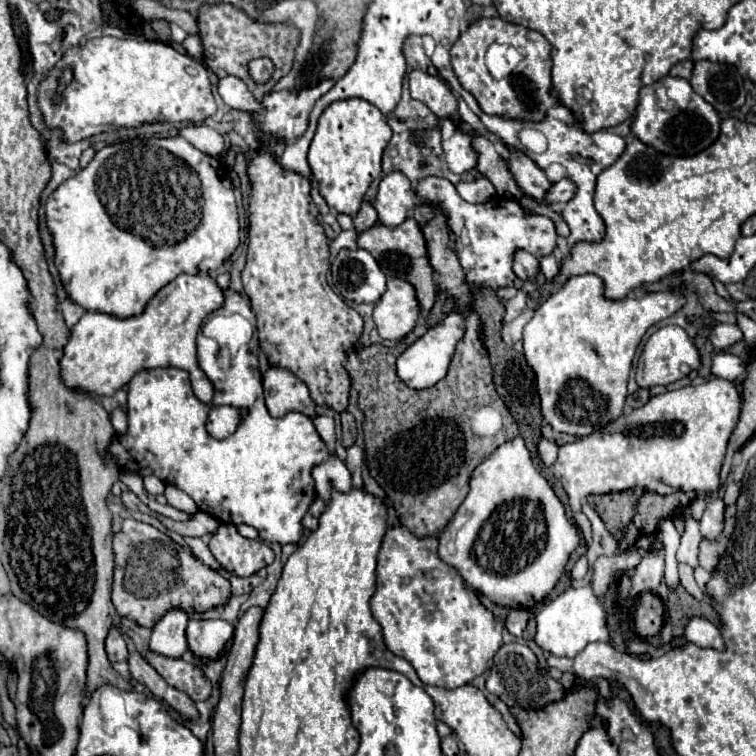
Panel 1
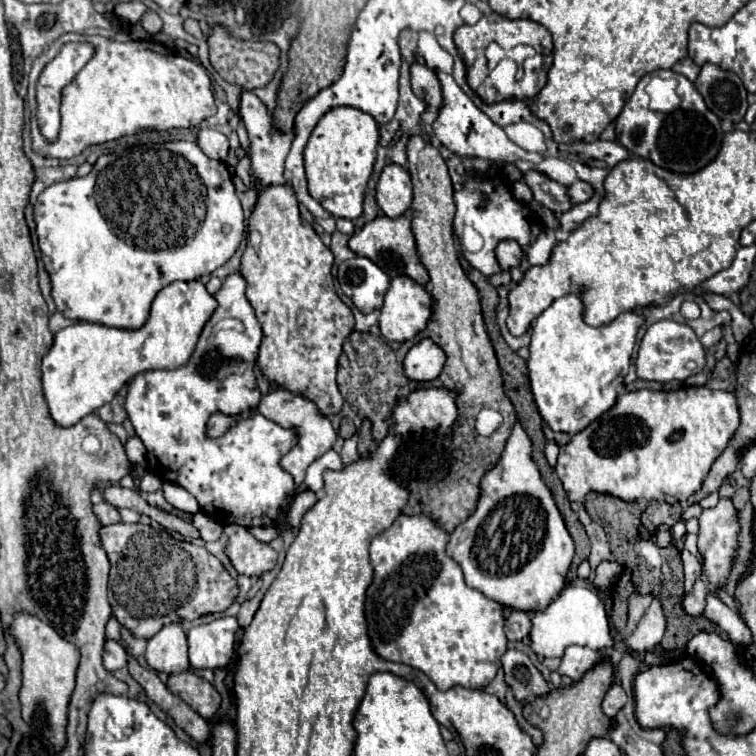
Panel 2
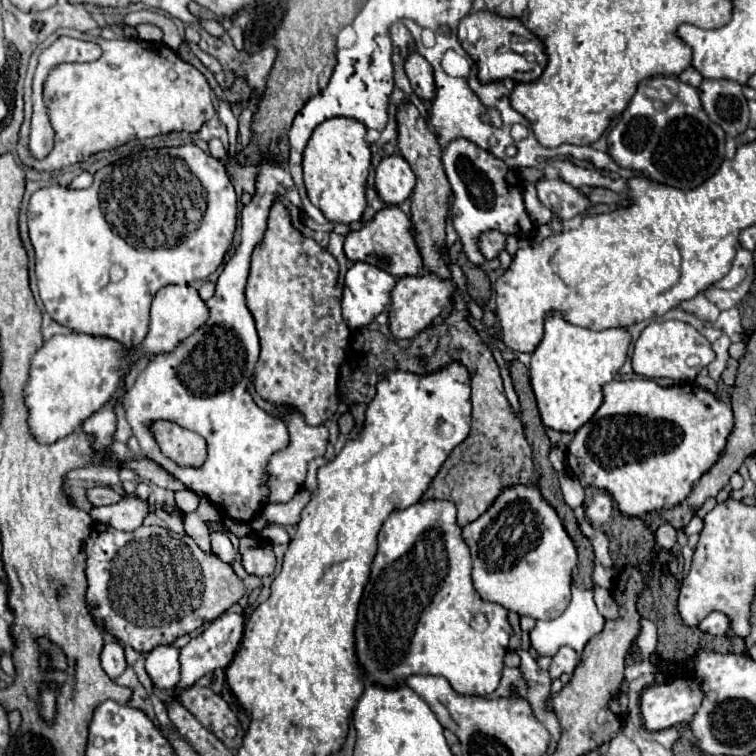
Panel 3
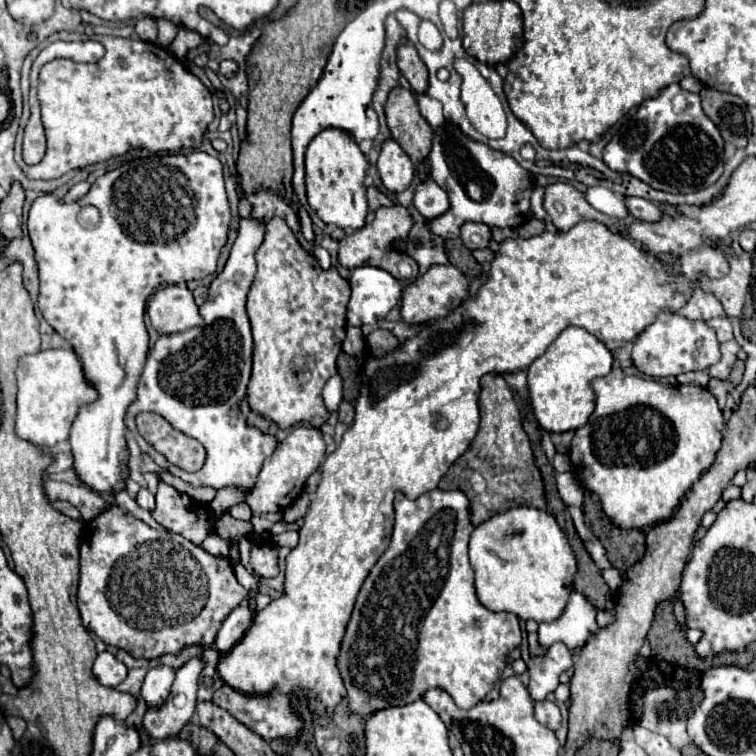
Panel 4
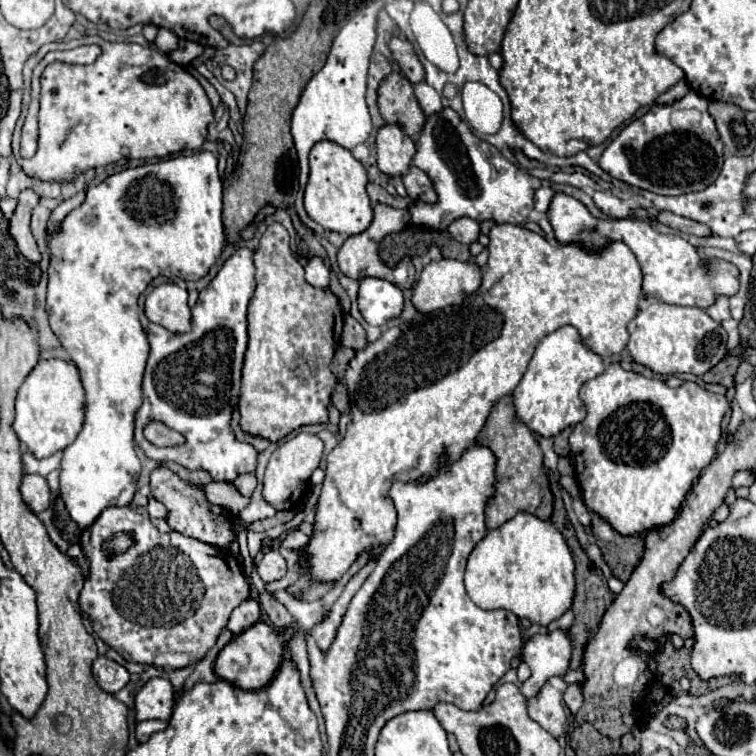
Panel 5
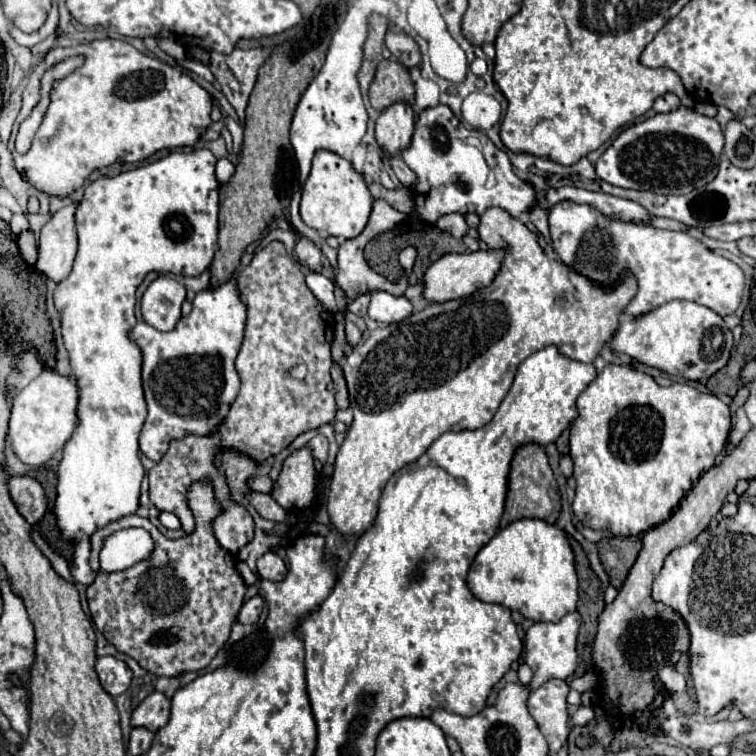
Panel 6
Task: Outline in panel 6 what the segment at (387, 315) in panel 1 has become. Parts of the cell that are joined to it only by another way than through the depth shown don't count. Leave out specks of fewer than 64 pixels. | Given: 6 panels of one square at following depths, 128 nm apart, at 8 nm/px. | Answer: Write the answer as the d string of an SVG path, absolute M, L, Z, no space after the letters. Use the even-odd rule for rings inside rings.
M478 250L464 254L444 254L424 272L424 292L422 296L428 302L448 302L462 296L470 296L472 292L488 286L496 272L500 270L504 252L502 250Z

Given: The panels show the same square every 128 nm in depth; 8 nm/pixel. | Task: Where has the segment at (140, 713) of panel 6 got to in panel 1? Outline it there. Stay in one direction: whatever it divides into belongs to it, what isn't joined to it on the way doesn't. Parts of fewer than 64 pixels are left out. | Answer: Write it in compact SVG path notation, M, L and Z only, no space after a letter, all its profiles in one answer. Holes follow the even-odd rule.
M170 608L152 628L152 638L150 638L150 650L164 654L164 656L172 656L172 658L180 658L186 650L186 622L188 622L188 614L180 608Z

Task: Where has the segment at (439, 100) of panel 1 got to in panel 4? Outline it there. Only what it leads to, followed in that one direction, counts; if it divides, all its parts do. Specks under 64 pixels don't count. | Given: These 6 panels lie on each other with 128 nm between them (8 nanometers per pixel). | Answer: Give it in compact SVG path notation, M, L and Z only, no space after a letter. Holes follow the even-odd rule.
M404 44L398 48L398 68L410 82L416 94L424 94L428 88L428 68L420 60L414 44Z

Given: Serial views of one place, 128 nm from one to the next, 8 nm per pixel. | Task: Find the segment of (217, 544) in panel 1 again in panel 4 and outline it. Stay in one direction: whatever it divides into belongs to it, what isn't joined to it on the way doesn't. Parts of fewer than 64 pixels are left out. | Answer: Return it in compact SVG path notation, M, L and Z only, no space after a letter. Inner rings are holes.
M252 546L250 566L262 578L278 576L278 552L272 546Z

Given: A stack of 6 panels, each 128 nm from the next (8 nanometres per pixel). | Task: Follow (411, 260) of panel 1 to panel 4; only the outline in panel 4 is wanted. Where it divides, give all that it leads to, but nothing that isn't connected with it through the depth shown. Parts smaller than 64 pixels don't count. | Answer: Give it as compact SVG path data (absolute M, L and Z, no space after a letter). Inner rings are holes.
M394 204L390 208L378 208L376 210L376 218L372 220L372 224L348 234L344 240L340 240L340 252L338 252L338 260L342 266L346 268L356 268L356 266L376 266L376 268L382 268L386 272L390 272L394 278L402 280L400 272L398 272L398 264L404 260L404 254L394 250L394 242L396 240L406 240L408 238L408 232L412 228L412 218L410 218L410 212L400 206L400 204Z

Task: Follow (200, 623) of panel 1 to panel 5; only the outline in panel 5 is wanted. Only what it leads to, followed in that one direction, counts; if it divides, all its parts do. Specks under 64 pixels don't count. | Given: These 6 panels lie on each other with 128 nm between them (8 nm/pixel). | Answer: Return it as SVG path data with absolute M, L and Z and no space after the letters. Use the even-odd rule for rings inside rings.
M246 600L242 602L230 616L228 620L228 630L238 636L240 632L244 632L246 628L250 628L252 624L256 624L260 620L260 606L256 600ZM144 720L144 722L138 722L136 738L138 738L138 742L146 742L154 732L160 732L164 728L168 728L166 720Z

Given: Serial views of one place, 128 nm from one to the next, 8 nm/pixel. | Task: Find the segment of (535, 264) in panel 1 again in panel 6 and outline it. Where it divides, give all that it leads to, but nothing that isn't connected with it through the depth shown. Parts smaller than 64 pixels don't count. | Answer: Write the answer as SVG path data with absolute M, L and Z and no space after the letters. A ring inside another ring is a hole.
M462 214L442 216L442 218L436 222L436 226L440 226L440 230L452 234L452 236L458 238L458 240L460 240L462 236L466 236L466 232L468 232L468 224L466 224L466 220L464 220Z

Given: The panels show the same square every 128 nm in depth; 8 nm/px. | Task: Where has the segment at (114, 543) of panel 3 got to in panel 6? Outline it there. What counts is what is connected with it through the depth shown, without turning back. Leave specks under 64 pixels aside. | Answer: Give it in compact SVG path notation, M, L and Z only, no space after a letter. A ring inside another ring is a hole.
M196 482L190 488L188 507L194 514L196 530L192 534L176 538L176 540L162 536L156 530L156 526L150 524L148 518L140 518L138 514L114 520L112 524L108 524L92 534L90 568L94 572L98 572L96 582L86 588L86 600L90 606L92 620L94 620L96 628L104 634L104 638L116 646L118 652L134 658L144 670L154 672L158 676L180 676L182 672L206 668L210 664L210 660L216 656L216 652L228 640L230 628L236 622L238 610L244 604L244 596L246 596L246 584L244 584L240 572L236 570L234 554L224 550L212 534L210 522L220 514L220 506L216 504L208 482ZM128 526L140 526L150 532L150 536L154 540L152 556L148 556L148 560L142 560L140 564L134 564L132 568L126 568L120 572L110 572L110 574L100 572L98 570L98 552L104 544L106 528L128 528Z

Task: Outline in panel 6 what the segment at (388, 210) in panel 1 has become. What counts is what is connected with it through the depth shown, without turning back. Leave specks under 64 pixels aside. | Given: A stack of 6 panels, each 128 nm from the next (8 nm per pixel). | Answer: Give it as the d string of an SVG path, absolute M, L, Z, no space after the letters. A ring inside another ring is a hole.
M392 104L376 120L376 142L386 158L400 156L414 134L414 110L408 104Z

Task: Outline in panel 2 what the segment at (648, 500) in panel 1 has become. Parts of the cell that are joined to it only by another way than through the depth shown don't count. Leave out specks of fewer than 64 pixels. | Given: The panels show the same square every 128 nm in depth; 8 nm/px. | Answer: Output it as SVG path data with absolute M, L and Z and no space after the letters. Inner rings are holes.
M650 502L648 508L642 512L642 524L644 526L674 526L680 520L682 508L668 504L668 502Z

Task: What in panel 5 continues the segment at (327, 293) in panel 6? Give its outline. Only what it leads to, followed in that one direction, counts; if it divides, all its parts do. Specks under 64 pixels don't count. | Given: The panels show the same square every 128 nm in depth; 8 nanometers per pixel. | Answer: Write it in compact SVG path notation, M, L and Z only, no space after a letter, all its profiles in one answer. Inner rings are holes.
M310 256L306 262L306 282L316 286L316 288L324 288L330 282L330 270L324 262L322 256Z

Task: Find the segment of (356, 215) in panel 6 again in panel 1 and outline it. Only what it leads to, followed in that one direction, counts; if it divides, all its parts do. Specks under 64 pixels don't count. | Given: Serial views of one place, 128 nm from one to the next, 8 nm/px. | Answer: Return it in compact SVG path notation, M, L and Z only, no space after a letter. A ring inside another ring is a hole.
M338 100L322 112L314 140L310 144L308 162L312 174L320 182L320 194L326 198L330 208L348 216L356 216L368 186L382 174L382 150L386 148L390 136L392 130L388 128L386 116L374 104L368 104L368 100Z

